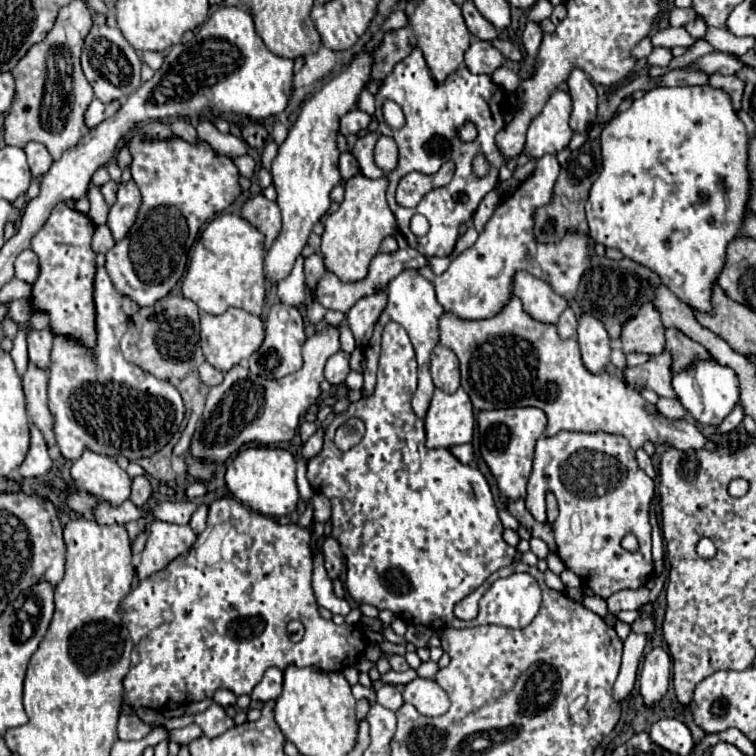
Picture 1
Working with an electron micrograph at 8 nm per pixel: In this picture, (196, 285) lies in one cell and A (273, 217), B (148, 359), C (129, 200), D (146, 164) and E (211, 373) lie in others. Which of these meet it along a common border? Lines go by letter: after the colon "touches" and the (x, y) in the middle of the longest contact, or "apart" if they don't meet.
A: touches (256, 228)
B: touches (193, 301)
C: apart
D: touches (187, 264)
E: apart

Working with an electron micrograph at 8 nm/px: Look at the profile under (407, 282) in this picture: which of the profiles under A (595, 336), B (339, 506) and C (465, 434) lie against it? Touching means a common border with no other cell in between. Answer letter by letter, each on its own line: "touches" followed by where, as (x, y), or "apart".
A: apart
B: touches (415, 359)
C: touches (429, 402)

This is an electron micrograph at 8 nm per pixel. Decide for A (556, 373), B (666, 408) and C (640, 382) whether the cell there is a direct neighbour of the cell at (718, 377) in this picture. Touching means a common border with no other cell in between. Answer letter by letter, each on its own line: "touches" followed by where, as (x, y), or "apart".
A: touches (694, 421)
B: touches (683, 407)
C: touches (671, 386)

